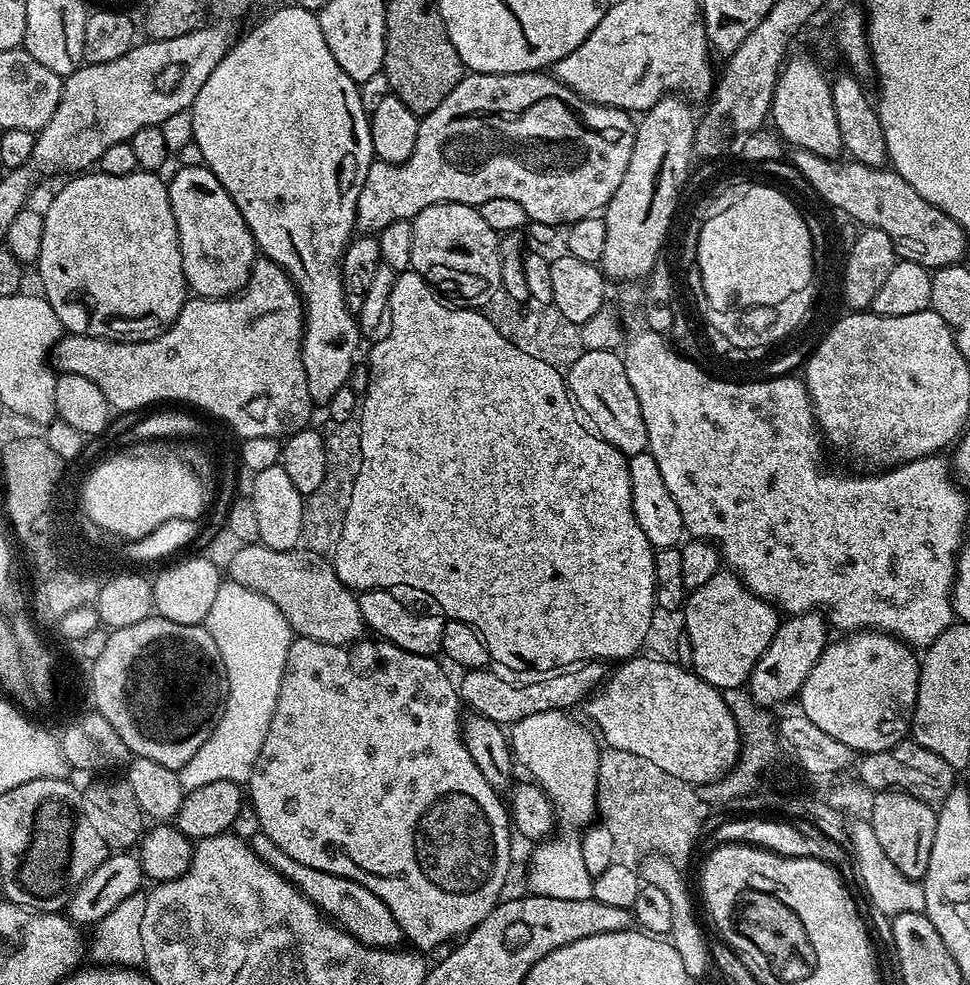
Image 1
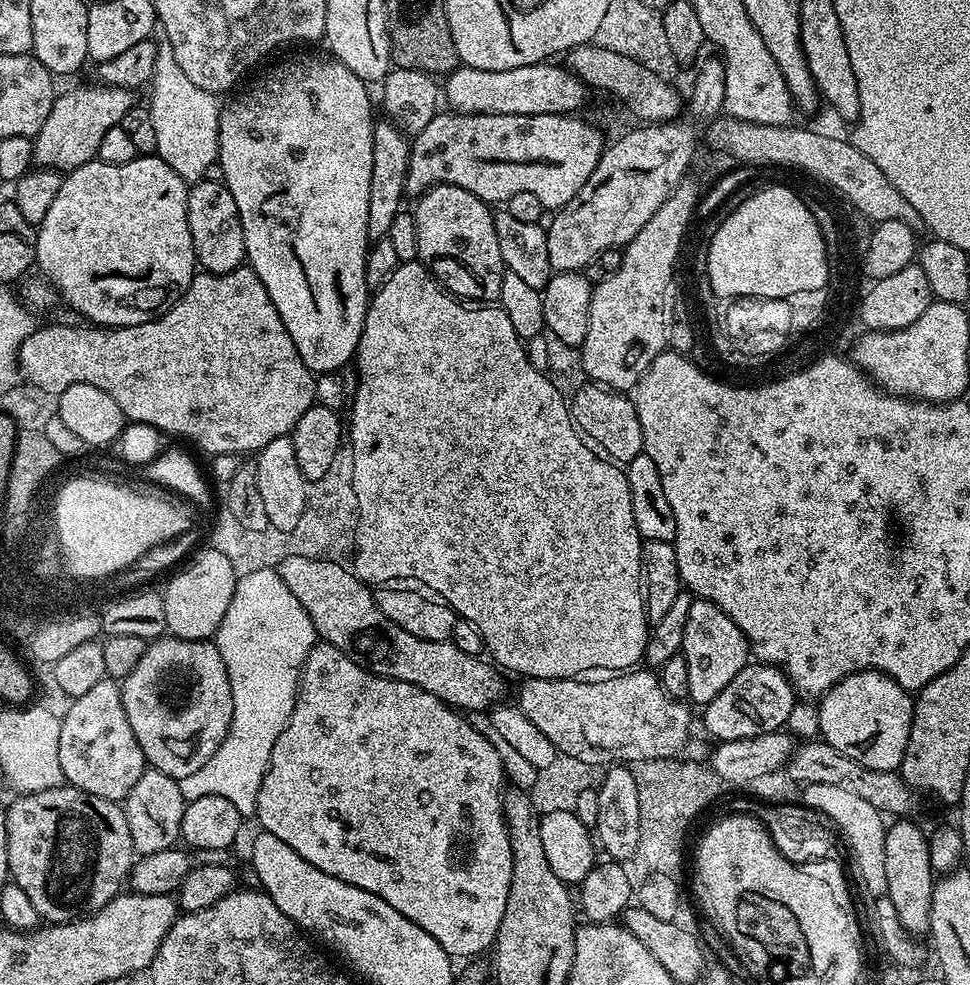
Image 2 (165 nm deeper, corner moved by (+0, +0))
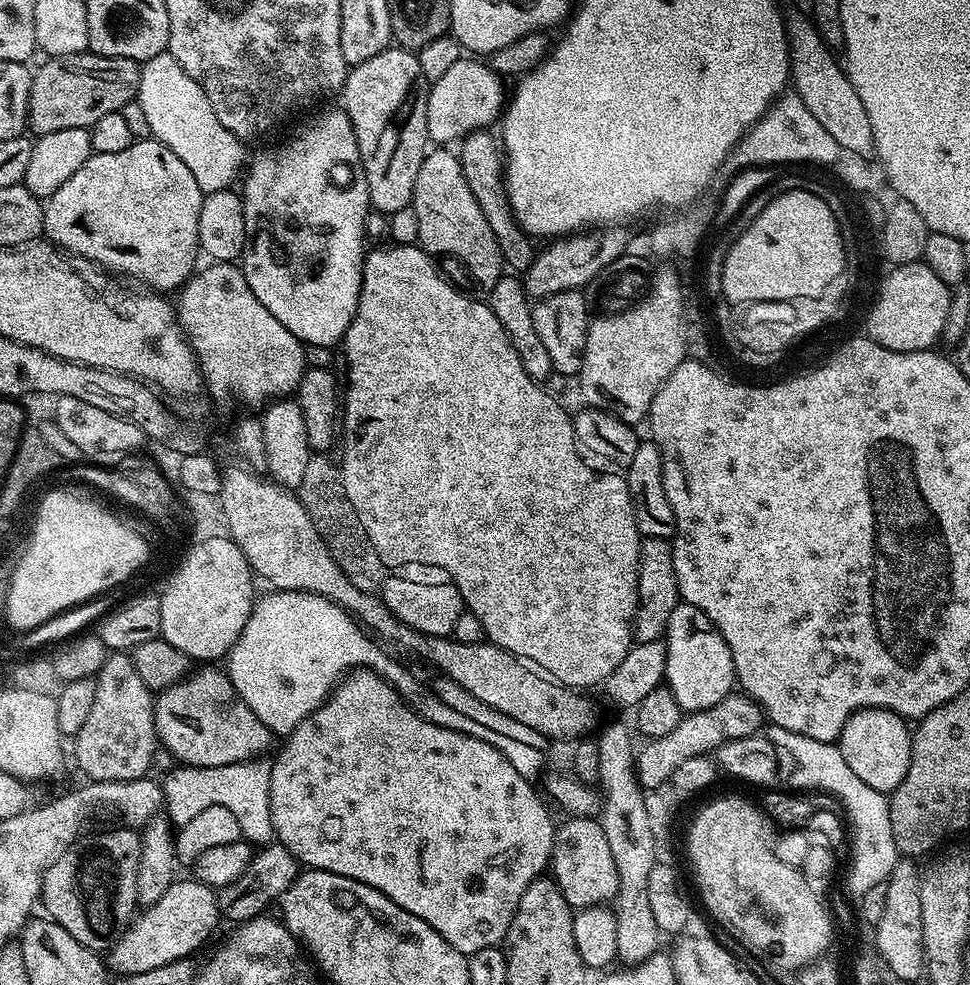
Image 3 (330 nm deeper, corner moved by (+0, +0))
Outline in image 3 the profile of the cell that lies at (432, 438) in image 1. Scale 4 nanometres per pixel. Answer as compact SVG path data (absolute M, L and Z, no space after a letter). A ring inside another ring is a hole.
M393 244L386 246L376 246L372 252L369 251L364 257L364 269L362 270L362 286L360 287L360 297L354 318L346 330L342 341L344 356L348 359L348 401L342 404L342 438L348 446L348 461L342 467L343 478L347 480L352 495L360 497L362 506L362 515L364 515L364 524L370 525L370 534L366 537L367 543L371 544L373 549L379 553L381 559L387 564L396 564L401 562L417 562L426 566L444 565L448 568L448 580L456 585L460 592L460 597L464 600L464 606L467 611L474 613L478 617L478 622L482 622L482 630L485 637L491 643L496 644L499 648L505 648L507 652L512 652L516 656L522 657L536 665L541 673L547 674L558 684L564 684L567 688L577 690L592 690L595 684L603 685L608 676L612 675L615 668L628 653L628 649L634 643L632 635L632 617L636 614L636 599L638 598L638 558L640 557L641 534L636 525L636 515L634 506L630 498L628 481L623 475L615 476L612 472L595 472L582 455L581 449L576 443L576 435L572 429L572 416L564 410L555 400L551 391L543 392L541 385L535 380L531 380L494 310L488 307L483 299L475 295L467 296L464 292L459 292L450 281L444 280L442 273L436 269L437 261L429 256L423 248L416 244Z

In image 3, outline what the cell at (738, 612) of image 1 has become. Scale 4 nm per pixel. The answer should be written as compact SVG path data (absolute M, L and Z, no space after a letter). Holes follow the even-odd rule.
M681 602L676 605L674 614L670 614L664 680L684 714L710 710L710 706L722 702L722 698L733 691L736 671L730 646L726 646L714 622L710 622L710 618L706 618L698 606Z

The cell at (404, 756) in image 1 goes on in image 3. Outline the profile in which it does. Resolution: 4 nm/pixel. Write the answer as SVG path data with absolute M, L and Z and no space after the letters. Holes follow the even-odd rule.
M367 668L349 672L328 693L327 700L319 704L294 731L288 733L281 744L284 745L280 748L280 754L276 760L271 761L270 818L275 839L294 854L297 862L305 869L317 868L330 874L342 874L342 878L350 878L378 890L386 898L390 898L390 902L414 914L414 918L422 918L422 922L426 922L439 936L446 938L446 942L450 942L454 950L467 957L478 950L495 948L503 941L518 910L518 902L522 902L522 894L526 894L530 882L541 879L549 871L557 825L552 824L552 816L548 813L549 805L542 799L537 785L522 778L522 774L518 774L518 770L510 766L502 753L478 738L434 726L434 722L426 722L426 718L418 715L396 693L393 684L389 684L376 672L369 672Z

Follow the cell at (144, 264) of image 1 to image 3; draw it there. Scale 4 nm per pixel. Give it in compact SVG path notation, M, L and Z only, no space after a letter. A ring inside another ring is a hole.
M154 139L136 140L119 154L89 156L88 161L70 179L58 186L55 194L47 197L43 205L44 236L71 255L86 258L113 274L131 278L157 293L172 294L187 284L197 271L196 256L200 252L198 214L205 195L178 154Z

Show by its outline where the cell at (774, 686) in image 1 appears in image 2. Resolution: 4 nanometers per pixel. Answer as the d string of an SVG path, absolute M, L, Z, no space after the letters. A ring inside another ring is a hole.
M750 662L742 670L738 670L738 674L734 674L726 690L703 705L704 728L716 742L778 732L787 725L790 710L794 710L797 703L798 693L781 668L775 668L772 664Z

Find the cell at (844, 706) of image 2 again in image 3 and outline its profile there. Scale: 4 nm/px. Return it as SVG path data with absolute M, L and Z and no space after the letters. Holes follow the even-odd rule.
M864 708L853 714L840 732L838 747L842 758L846 758L846 766L866 786L874 786L874 790L885 794L892 793L906 778L906 770L910 770L912 732L903 716L885 708Z

